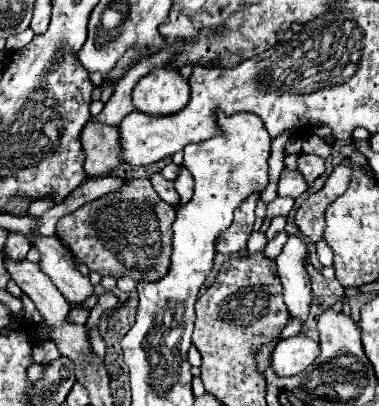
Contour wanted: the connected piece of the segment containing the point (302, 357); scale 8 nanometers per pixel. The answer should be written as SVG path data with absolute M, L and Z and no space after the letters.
M306 335L280 339L272 353L272 367L276 375L290 377L304 371L320 355L320 345Z

